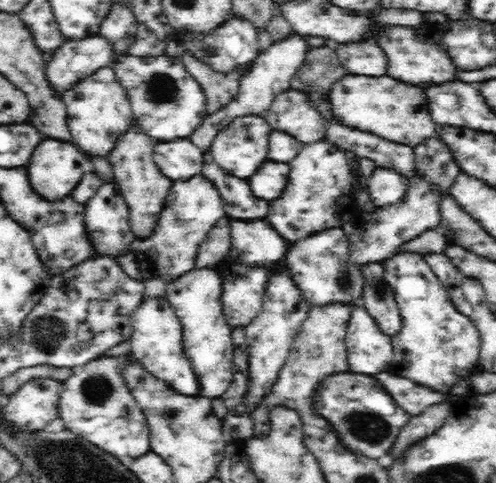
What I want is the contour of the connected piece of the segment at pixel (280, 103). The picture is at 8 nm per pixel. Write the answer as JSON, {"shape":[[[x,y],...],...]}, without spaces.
{"shape":[[[296,86],[278,94],[271,103],[269,110],[266,110],[261,115],[273,131],[278,130],[291,134],[302,143],[310,143],[325,139],[326,130],[321,115],[312,105],[306,93],[299,90]]]}

